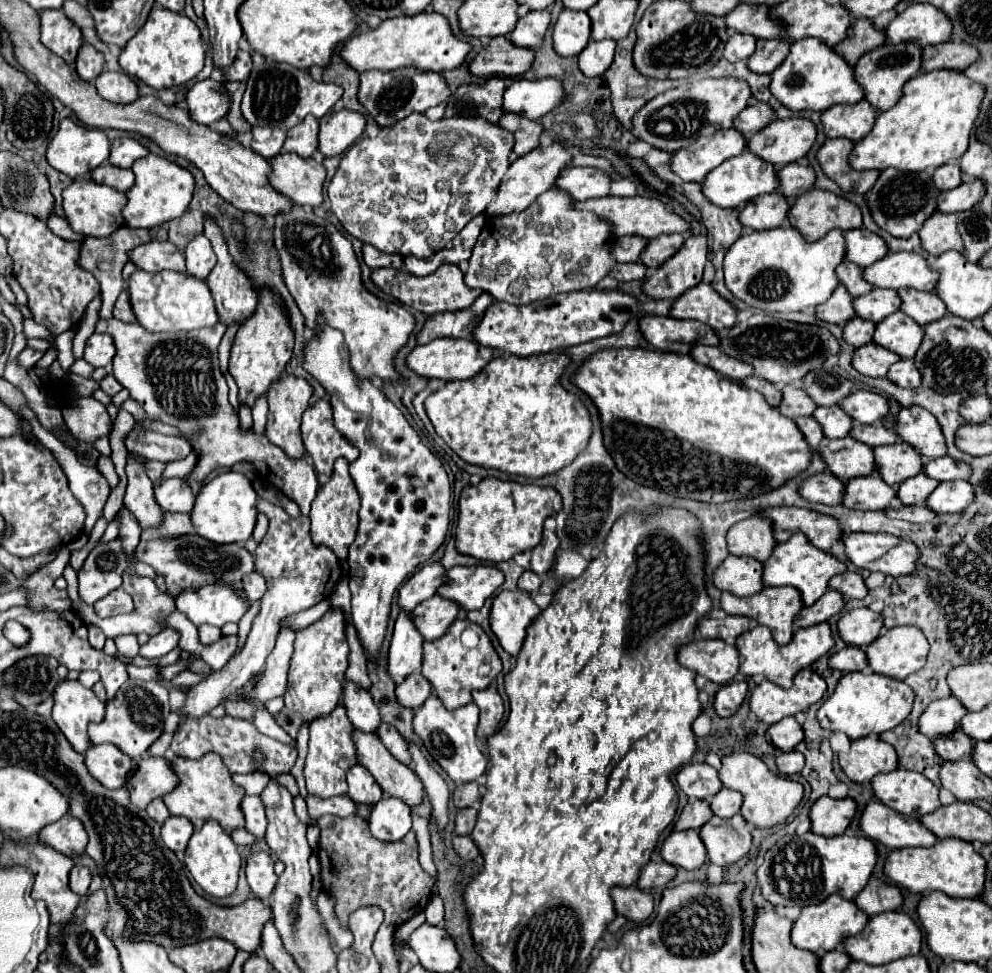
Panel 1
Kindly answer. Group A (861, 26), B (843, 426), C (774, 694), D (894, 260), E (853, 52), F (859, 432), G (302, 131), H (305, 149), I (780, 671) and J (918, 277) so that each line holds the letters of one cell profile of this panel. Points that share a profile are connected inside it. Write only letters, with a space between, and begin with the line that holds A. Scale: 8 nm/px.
A E
B
C
D J
F
G H
I

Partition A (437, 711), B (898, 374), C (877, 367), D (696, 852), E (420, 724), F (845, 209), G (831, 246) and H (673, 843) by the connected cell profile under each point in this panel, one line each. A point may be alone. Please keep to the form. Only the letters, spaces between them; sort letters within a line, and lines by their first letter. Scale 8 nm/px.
A E
B
C
D H
F
G

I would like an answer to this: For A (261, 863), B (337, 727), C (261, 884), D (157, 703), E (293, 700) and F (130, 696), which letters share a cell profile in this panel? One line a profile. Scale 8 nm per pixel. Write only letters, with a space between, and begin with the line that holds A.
A C
B
D F
E

